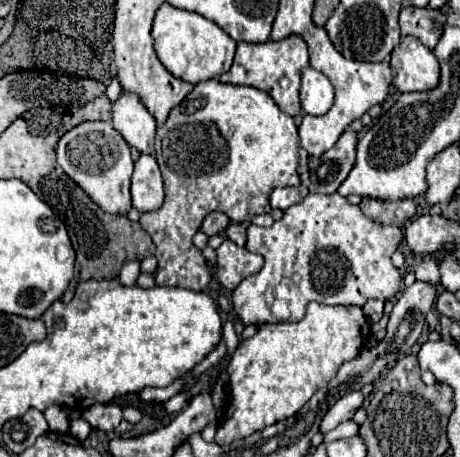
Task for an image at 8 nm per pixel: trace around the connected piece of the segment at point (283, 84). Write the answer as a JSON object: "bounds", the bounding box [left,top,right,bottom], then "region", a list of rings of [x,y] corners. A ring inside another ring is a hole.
{"bounds":[219,35,309,117],"region":[[[291,35],[281,41],[265,41],[265,43],[237,43],[237,53],[233,67],[219,77],[221,83],[231,85],[249,85],[261,89],[273,97],[273,101],[291,117],[301,115],[299,103],[299,85],[301,85],[301,69],[309,65],[307,45],[299,35]]]}

